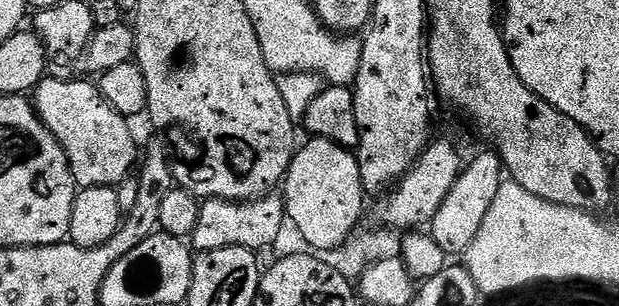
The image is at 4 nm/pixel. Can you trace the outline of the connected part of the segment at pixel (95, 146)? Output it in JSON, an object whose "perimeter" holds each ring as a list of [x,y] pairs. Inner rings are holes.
{"perimeter":[[[45,78],[34,90],[40,120],[51,130],[70,162],[80,188],[115,188],[129,179],[138,164],[136,140],[129,121],[103,97],[99,87],[88,80]]]}

